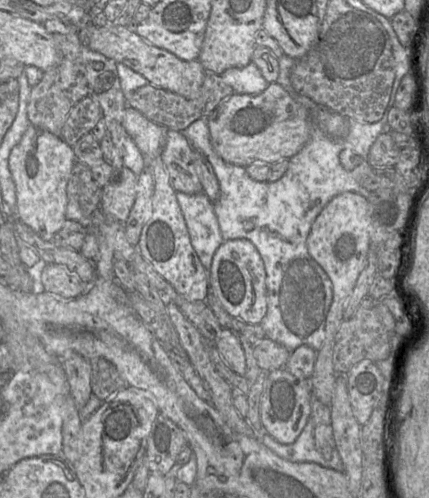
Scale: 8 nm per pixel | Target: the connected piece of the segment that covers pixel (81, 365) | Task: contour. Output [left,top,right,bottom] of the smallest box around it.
[62,354,92,411]

